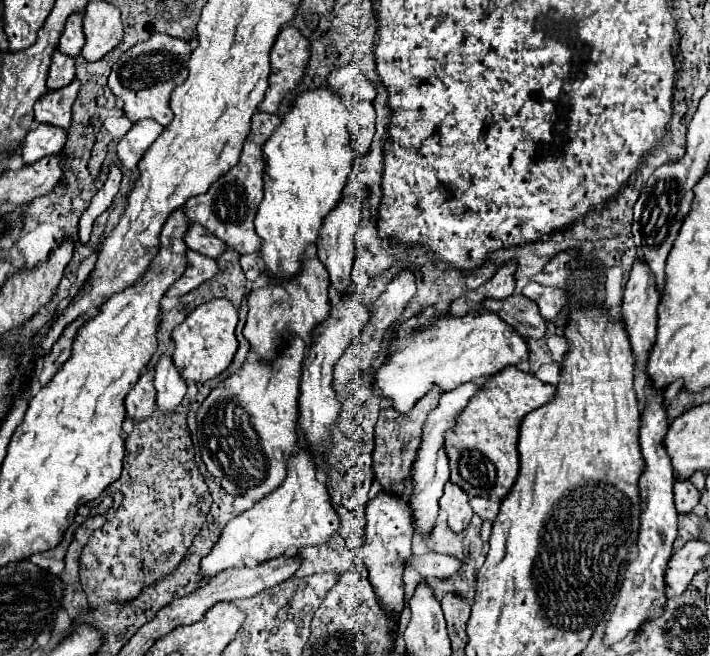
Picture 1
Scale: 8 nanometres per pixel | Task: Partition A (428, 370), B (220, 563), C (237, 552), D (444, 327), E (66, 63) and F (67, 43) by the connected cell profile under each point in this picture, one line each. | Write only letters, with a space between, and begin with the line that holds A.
A D
B C
E
F

